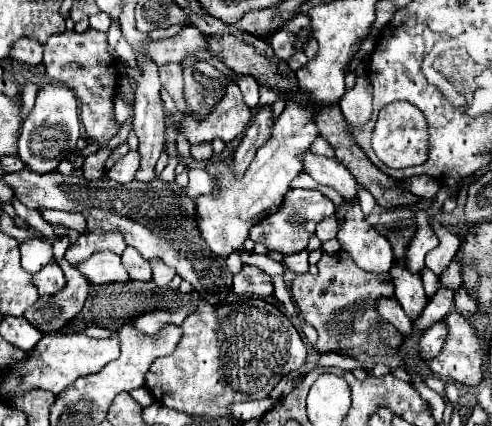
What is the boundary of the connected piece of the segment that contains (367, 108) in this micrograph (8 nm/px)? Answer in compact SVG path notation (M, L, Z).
M366 75L356 79L356 85L352 91L344 93L344 97L340 99L340 109L352 127L362 127L364 123L370 121L372 87L370 87L370 79Z

